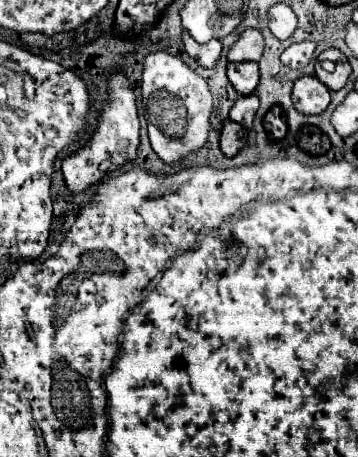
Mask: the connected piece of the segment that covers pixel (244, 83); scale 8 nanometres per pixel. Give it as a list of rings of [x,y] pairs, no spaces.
[[[228,63],[228,79],[240,95],[252,95],[260,81],[256,63]]]

